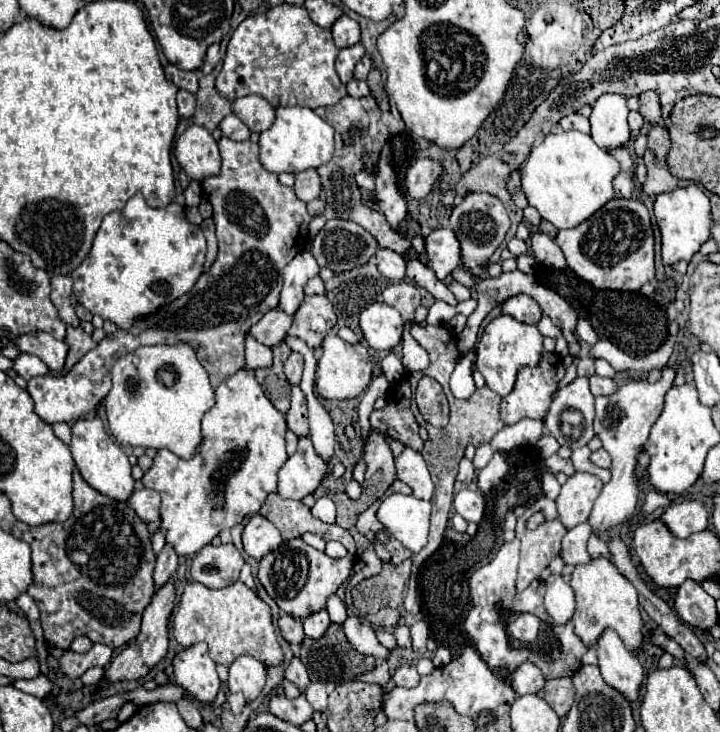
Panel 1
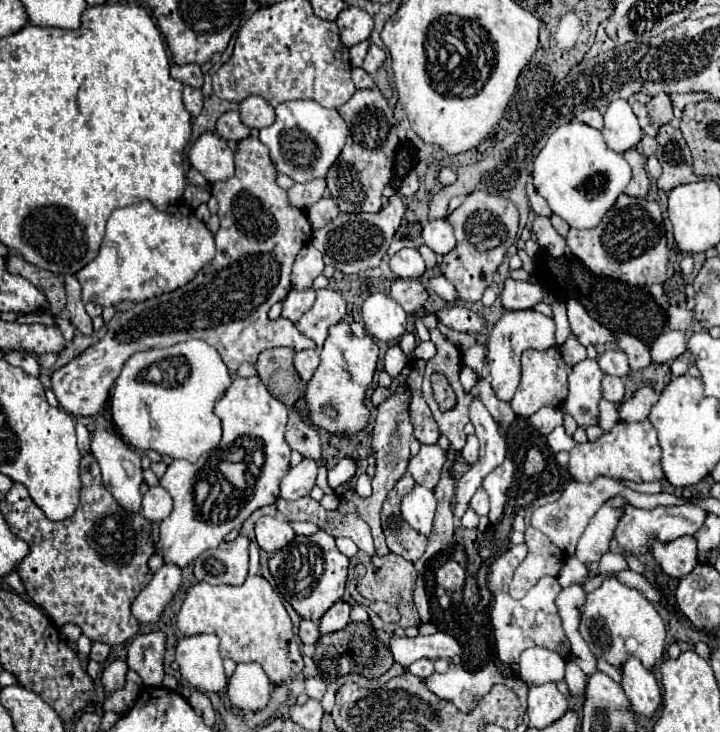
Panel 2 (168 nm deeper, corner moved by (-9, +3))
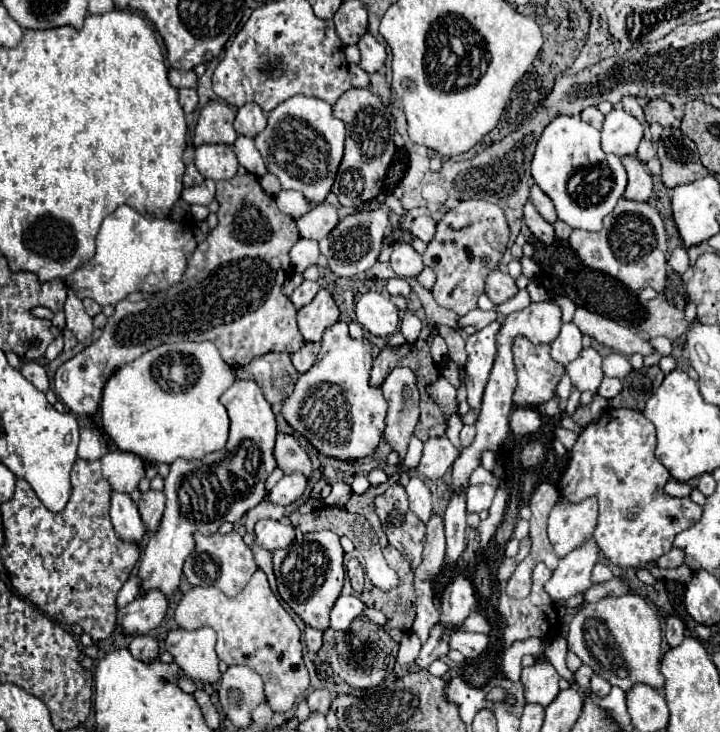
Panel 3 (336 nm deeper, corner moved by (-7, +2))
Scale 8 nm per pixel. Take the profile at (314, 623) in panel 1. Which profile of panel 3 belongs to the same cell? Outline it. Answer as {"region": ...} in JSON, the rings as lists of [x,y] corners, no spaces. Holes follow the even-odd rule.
{"region":[[[341,595],[331,609],[331,629],[345,631],[349,627],[349,623],[363,613],[363,609],[365,609],[365,605],[359,601],[359,597]]]}

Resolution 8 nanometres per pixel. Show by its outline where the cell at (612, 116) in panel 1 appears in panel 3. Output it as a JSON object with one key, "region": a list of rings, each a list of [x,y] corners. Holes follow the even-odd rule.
{"region":[[[613,107],[611,113],[605,115],[605,123],[601,129],[601,143],[605,153],[613,153],[619,157],[633,155],[643,137],[643,125],[623,111],[623,107]]]}

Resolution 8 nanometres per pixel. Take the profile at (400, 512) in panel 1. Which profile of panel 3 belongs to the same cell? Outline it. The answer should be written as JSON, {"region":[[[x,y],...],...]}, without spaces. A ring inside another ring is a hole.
{"region":[[[411,477],[405,489],[407,489],[411,513],[415,513],[423,523],[427,523],[431,517],[431,509],[433,509],[429,487],[419,477]]]}

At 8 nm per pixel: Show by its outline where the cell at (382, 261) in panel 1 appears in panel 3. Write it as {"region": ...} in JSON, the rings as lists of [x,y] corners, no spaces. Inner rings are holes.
{"region":[[[395,243],[389,263],[397,277],[417,277],[425,267],[421,255],[409,243]]]}

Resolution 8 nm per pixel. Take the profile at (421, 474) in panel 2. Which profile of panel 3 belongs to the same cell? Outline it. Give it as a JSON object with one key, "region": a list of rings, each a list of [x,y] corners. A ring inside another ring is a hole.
{"region":[[[447,437],[429,439],[423,447],[423,457],[417,465],[417,473],[421,473],[425,479],[437,481],[451,469],[457,457],[459,453]]]}

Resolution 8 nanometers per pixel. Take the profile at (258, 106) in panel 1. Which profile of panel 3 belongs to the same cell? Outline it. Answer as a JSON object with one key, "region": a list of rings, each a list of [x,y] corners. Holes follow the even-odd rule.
{"region":[[[247,103],[237,111],[237,119],[235,119],[235,129],[239,135],[245,137],[255,137],[257,133],[261,133],[267,125],[267,115],[263,113],[263,109],[257,103]]]}

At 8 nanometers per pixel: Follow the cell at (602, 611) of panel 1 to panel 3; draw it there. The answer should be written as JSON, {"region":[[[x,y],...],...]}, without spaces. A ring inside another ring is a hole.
{"region":[[[637,593],[603,597],[595,603],[587,603],[571,619],[565,639],[569,651],[623,691],[629,691],[635,683],[645,683],[655,689],[661,689],[665,683],[665,677],[659,671],[663,641],[661,623],[653,607]]]}

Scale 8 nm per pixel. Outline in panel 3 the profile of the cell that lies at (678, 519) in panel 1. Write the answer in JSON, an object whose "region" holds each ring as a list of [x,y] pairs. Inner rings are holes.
{"region":[[[607,409],[597,423],[583,429],[577,443],[569,453],[569,465],[559,481],[561,495],[571,501],[583,501],[587,497],[599,499],[599,521],[595,529],[595,541],[601,553],[615,565],[625,569],[641,569],[649,561],[657,561],[673,547],[677,533],[695,525],[701,519],[701,507],[689,497],[677,499],[663,493],[663,485],[671,479],[669,471],[655,457],[655,425],[643,417],[643,413],[633,409]]]}

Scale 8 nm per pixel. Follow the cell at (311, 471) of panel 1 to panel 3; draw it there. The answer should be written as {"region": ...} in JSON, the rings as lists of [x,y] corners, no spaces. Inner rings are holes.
{"region":[[[291,473],[291,475],[285,475],[269,491],[269,501],[287,507],[287,505],[295,503],[297,499],[301,499],[303,493],[305,493],[305,489],[307,489],[307,477],[305,475],[299,475],[299,473]]]}

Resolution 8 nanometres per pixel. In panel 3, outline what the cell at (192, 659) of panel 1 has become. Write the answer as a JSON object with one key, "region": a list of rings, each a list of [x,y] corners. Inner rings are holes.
{"region":[[[209,627],[195,631],[175,629],[169,631],[165,639],[165,647],[189,679],[215,685],[221,679],[215,641],[217,635]]]}

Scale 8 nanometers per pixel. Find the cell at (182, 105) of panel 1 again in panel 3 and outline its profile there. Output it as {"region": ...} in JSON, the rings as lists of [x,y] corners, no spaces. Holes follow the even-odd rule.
{"region":[[[179,89],[179,103],[181,103],[181,107],[183,107],[185,113],[195,111],[197,101],[199,101],[199,97],[197,97],[195,89]]]}

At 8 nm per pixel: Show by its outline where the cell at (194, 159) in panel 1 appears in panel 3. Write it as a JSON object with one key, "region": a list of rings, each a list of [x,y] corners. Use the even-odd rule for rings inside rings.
{"region":[[[203,143],[195,147],[195,167],[205,179],[221,181],[235,177],[239,163],[235,153],[227,145]]]}

